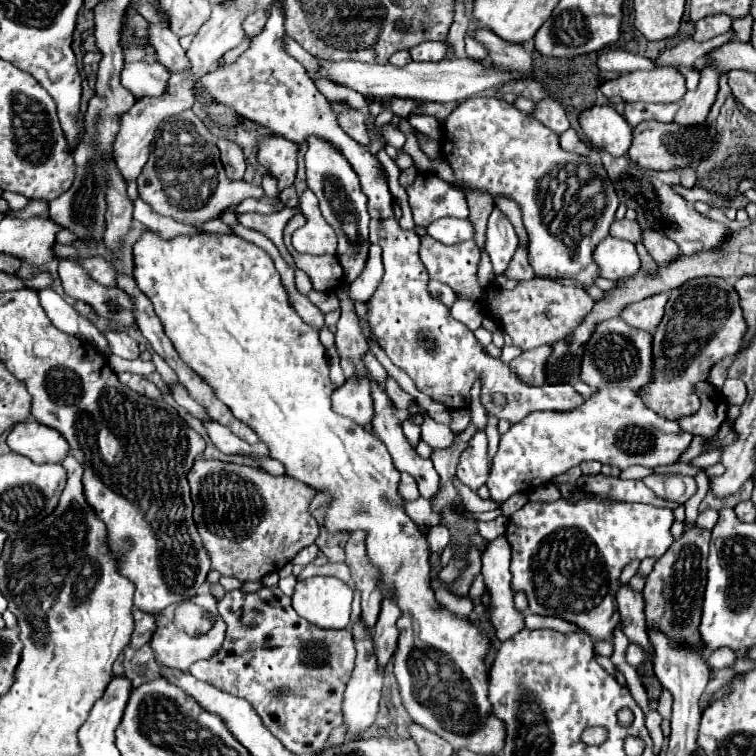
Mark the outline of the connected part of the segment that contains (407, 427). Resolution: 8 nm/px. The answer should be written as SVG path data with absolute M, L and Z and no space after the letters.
M405 420L405 422L403 422L403 432L407 434L407 438L409 438L409 442L413 444L413 448L417 448L419 436L421 436L421 428L417 428L417 426L413 426L409 420Z

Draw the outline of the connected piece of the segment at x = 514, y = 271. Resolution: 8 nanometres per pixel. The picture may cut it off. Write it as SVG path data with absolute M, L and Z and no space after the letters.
M517 248L509 268L505 270L505 278L515 280L515 282L523 282L523 280L531 280L535 274L531 270L531 264L527 262L527 250L525 248Z

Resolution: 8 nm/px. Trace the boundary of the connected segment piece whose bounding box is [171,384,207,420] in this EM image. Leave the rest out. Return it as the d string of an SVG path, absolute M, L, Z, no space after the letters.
M179 384L179 386L175 386L175 388L171 388L171 392L173 392L173 398L175 398L175 402L179 404L179 406L183 406L189 414L193 414L195 418L199 418L199 420L203 420L203 418L207 418L207 414L205 414L205 410L189 396L189 392Z

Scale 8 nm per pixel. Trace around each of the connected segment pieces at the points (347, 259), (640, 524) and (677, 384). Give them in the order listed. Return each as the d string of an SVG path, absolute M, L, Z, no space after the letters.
M309 138L309 148L305 154L305 166L307 166L307 186L313 190L313 194L319 198L319 208L323 212L323 218L333 226L339 246L337 246L337 258L345 270L345 282L351 284L359 278L367 264L369 256L369 212L367 212L367 196L363 194L359 186L359 178L349 166L349 162L325 140Z
M587 496L581 498L577 502L571 500L557 500L551 504L545 502L527 502L519 512L515 512L509 522L507 522L507 542L511 544L513 550L513 558L511 558L511 574L513 574L513 588L515 590L523 590L527 594L529 600L529 610L533 614L541 614L541 616L557 616L563 618L567 622L577 624L579 628L583 628L593 640L605 640L611 638L611 632L615 626L619 626L619 612L617 612L617 602L615 602L615 594L619 590L619 574L623 572L623 568L627 564L631 564L633 560L645 560L645 558L655 558L659 560L671 546L673 536L671 536L671 524L673 524L673 512L669 508L655 508L649 504L627 504L627 502L613 502L605 496Z
M695 278L671 290L665 316L653 336L655 378L643 390L645 406L667 420L697 412L701 401L693 392L695 382L707 380L715 362L739 352L743 330L747 330L747 324L743 322L743 310L739 310L739 294L725 278Z

